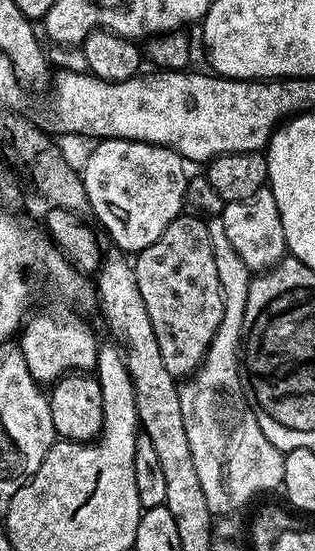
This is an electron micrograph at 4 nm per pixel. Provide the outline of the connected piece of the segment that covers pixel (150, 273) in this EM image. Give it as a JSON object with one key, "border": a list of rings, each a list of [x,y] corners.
{"border":[[[192,212],[182,213],[171,224],[167,224],[163,236],[159,236],[155,244],[136,255],[135,269],[139,280],[139,296],[143,296],[147,316],[151,316],[151,328],[155,328],[155,340],[159,340],[159,352],[163,352],[163,364],[167,364],[167,372],[171,372],[171,376],[178,380],[196,374],[223,320],[223,292],[219,284],[219,268],[215,268],[215,252],[211,248],[208,221]]]}

